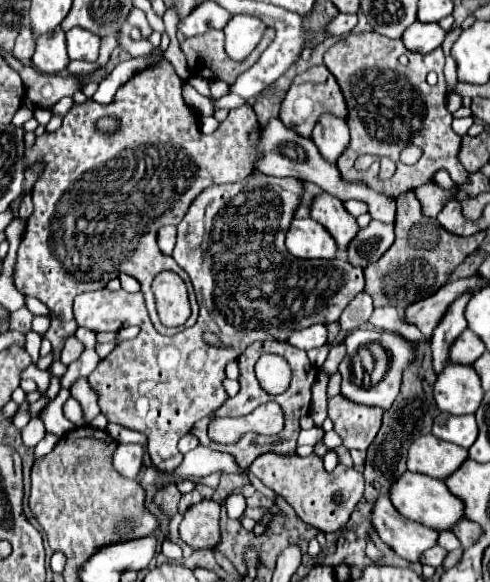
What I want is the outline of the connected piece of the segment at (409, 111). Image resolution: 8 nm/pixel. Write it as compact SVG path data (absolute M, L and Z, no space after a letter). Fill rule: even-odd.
M375 31L351 33L325 53L325 65L337 77L345 101L349 103L347 123L351 129L351 143L337 161L337 169L345 181L365 183L367 187L373 187L375 191L393 199L397 199L397 195L401 193L417 189L419 185L431 183L439 169L447 169L457 185L469 183L469 173L457 159L461 137L453 133L453 115L445 107L445 57L441 49L435 49L429 55L419 55L407 51L401 39L389 39L377 35ZM399 55L409 57L407 67L399 65ZM429 71L435 71L439 75L439 83L435 87L427 85L425 81ZM405 145L417 145L423 149L417 165L405 165L399 161L399 153ZM361 153L389 157L397 165L395 175L387 181L379 181L373 177L375 173L357 173L353 169L353 163Z

